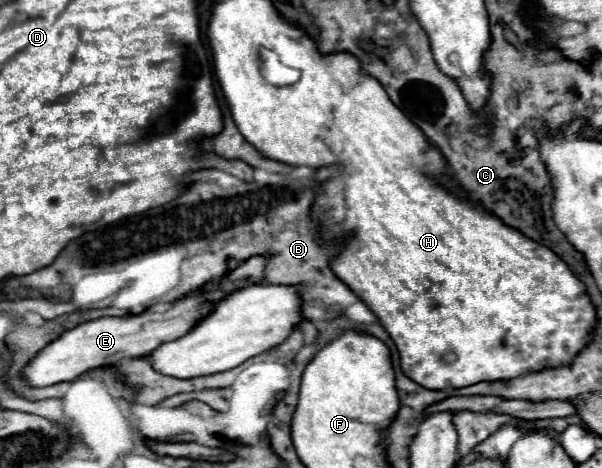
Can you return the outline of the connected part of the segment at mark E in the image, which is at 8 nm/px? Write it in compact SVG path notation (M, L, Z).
M251 257L239 265L235 265L229 275L223 279L221 287L209 287L193 297L183 297L181 301L173 303L165 313L141 313L141 315L127 315L127 317L101 317L95 321L81 323L61 337L51 341L43 347L21 371L23 381L29 387L49 387L61 381L73 381L79 375L97 369L97 367L115 367L125 357L145 357L151 349L157 349L163 341L173 341L175 337L183 337L187 329L191 329L191 321L199 317L199 309L203 309L203 301L207 297L223 297L231 289L241 289L243 285L255 283L263 277L263 257Z

